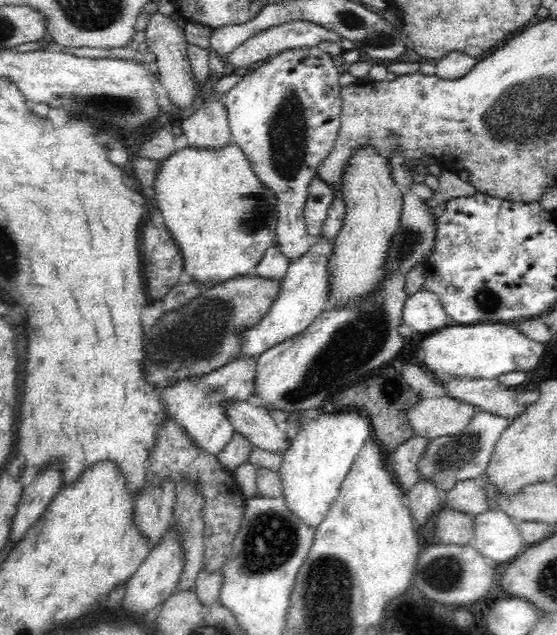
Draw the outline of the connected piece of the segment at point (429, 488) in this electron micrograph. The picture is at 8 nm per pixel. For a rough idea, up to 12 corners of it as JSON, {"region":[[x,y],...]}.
{"region":[[420,478],[406,496],[416,529],[440,512],[443,497]]}

